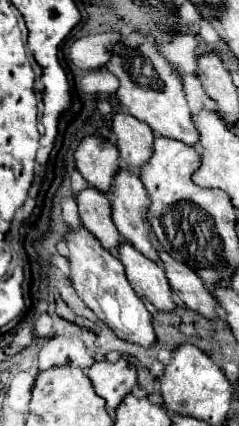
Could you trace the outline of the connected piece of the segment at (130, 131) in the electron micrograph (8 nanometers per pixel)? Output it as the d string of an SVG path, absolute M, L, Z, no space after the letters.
M115 114L113 134L117 136L117 148L123 162L143 166L153 154L153 130L129 114Z

